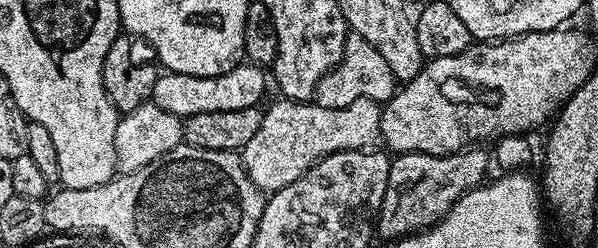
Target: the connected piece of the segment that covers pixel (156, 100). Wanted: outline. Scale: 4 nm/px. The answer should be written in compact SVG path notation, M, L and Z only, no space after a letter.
M249 62L228 70L228 74L212 78L163 71L154 87L152 103L160 106L160 110L168 110L168 114L176 114L180 118L192 114L212 114L212 110L244 110L263 103L261 100L266 92L266 80L268 84L267 73Z

